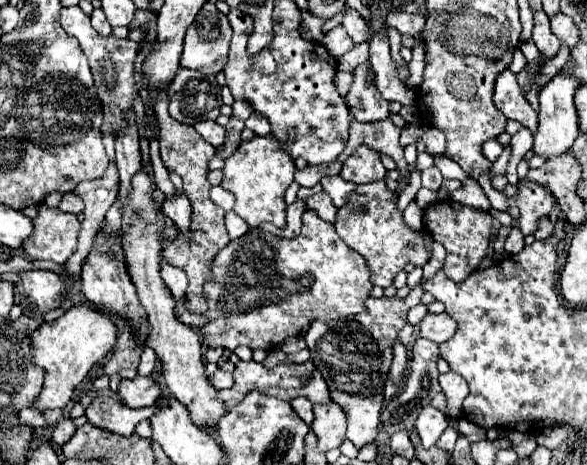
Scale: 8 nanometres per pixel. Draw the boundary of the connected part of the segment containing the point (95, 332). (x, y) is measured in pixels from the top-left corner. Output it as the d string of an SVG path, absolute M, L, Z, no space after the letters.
M74 305L60 319L42 323L40 329L30 335L34 365L42 367L46 373L42 391L32 407L39 411L66 407L90 369L112 351L116 333L118 329L110 315L88 305Z

